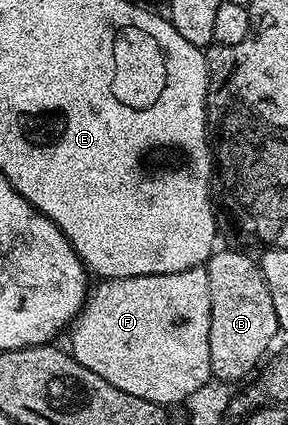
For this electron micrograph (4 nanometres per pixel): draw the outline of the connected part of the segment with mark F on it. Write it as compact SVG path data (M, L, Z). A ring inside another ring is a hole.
M206 266L184 272L157 275L106 278L88 292L83 309L71 327L71 346L75 361L99 375L111 386L137 398L149 399L164 407L184 402L209 381L209 322L212 319L212 296Z

